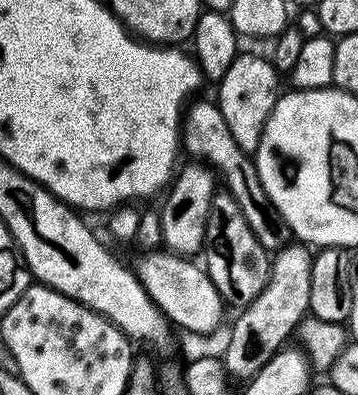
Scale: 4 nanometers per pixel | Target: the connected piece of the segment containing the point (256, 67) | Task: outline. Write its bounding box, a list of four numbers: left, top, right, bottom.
[215,52,279,155]

